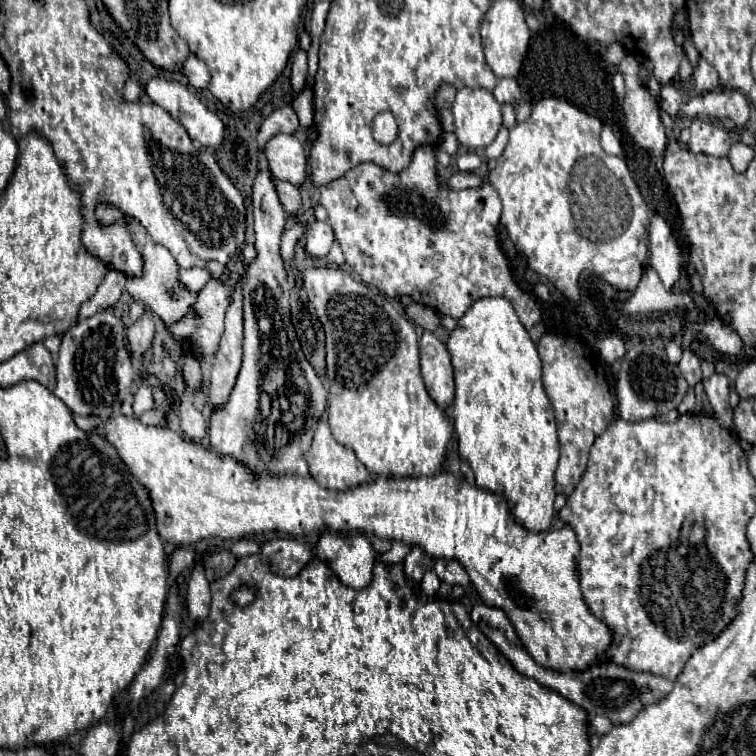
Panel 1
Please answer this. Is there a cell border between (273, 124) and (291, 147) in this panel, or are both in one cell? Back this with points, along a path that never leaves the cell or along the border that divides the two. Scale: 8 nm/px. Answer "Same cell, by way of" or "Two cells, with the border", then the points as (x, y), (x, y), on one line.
Two cells, with the border (261, 150), (264, 148), (266, 141), (269, 141), (271, 138), (273, 138), (275, 134), (285, 133), (295, 135)

